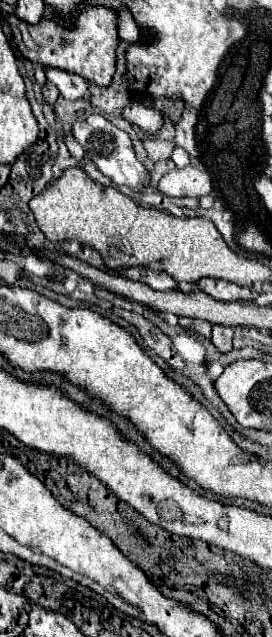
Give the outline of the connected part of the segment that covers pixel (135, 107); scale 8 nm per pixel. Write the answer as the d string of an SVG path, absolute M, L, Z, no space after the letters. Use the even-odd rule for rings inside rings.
M132 101L126 109L124 109L124 119L134 123L134 125L140 125L144 131L156 135L160 125L162 125L162 117L156 109L140 103L140 101Z

